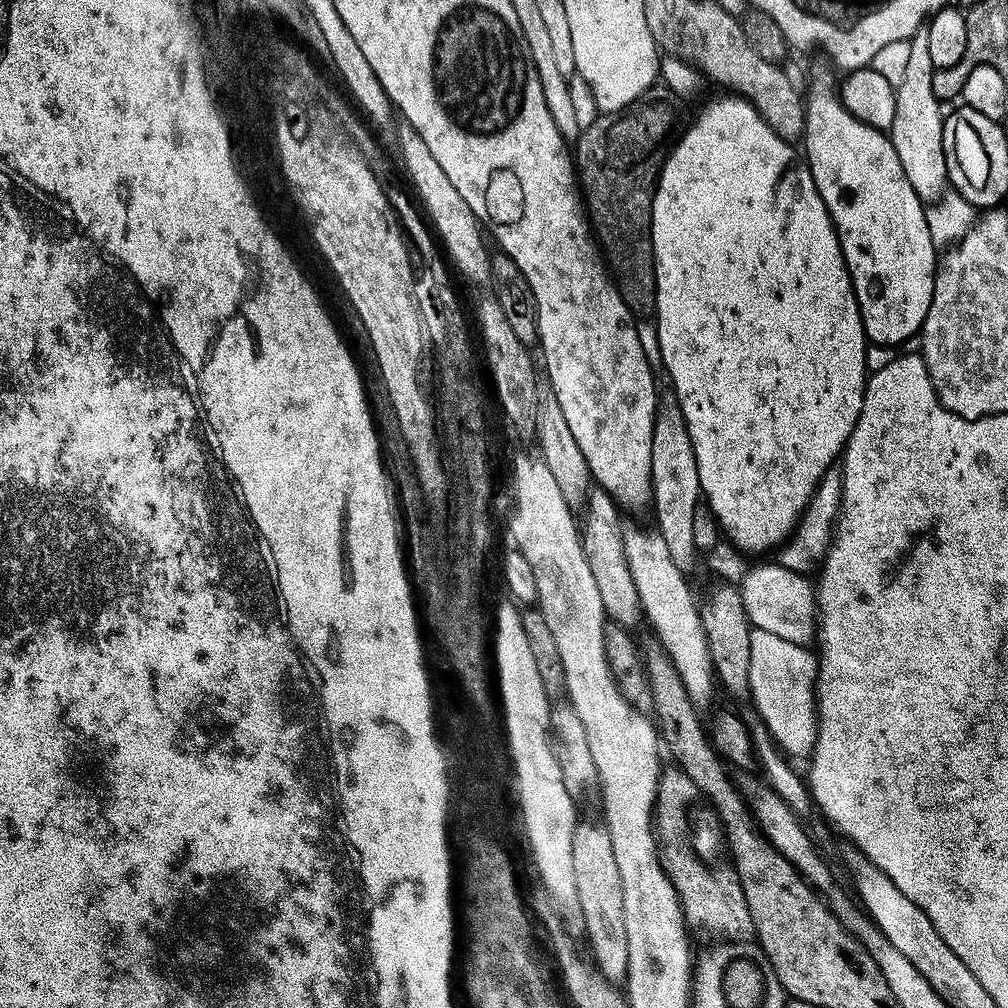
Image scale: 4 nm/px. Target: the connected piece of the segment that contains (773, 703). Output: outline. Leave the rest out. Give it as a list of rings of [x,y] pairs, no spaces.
[[[767,630],[750,631],[750,704],[764,720],[777,748],[792,758],[807,757],[816,744],[818,660],[807,651],[805,645],[788,642]]]

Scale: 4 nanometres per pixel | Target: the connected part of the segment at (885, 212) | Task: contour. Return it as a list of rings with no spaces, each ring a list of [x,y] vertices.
[[[813,71],[804,106],[804,135],[802,156],[814,178],[814,186],[830,214],[832,224],[844,251],[848,273],[852,275],[852,289],[860,307],[865,337],[873,344],[897,346],[917,335],[924,325],[926,310],[934,294],[938,246],[932,241],[925,201],[914,194],[898,154],[894,154],[891,139],[881,129],[854,118],[844,109],[834,91],[834,80],[828,72]]]

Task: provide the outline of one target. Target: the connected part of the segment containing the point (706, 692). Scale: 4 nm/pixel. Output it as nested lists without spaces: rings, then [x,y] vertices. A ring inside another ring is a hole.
[[[644,528],[623,529],[622,539],[626,562],[638,590],[643,615],[652,622],[656,630],[655,639],[659,640],[674,662],[686,694],[697,705],[703,706],[711,698],[712,691],[717,691],[718,681],[714,675],[706,634],[702,630],[698,600],[692,597],[692,592],[684,581],[685,573],[674,566],[666,544],[656,530],[647,532]]]

